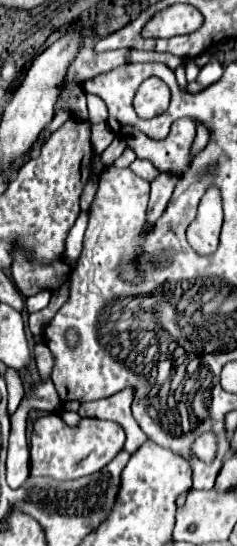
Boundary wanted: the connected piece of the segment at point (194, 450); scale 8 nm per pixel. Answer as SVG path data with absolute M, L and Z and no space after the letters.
M205 431L203 435L199 435L191 447L191 455L205 463L211 463L217 455L217 435L213 431Z

